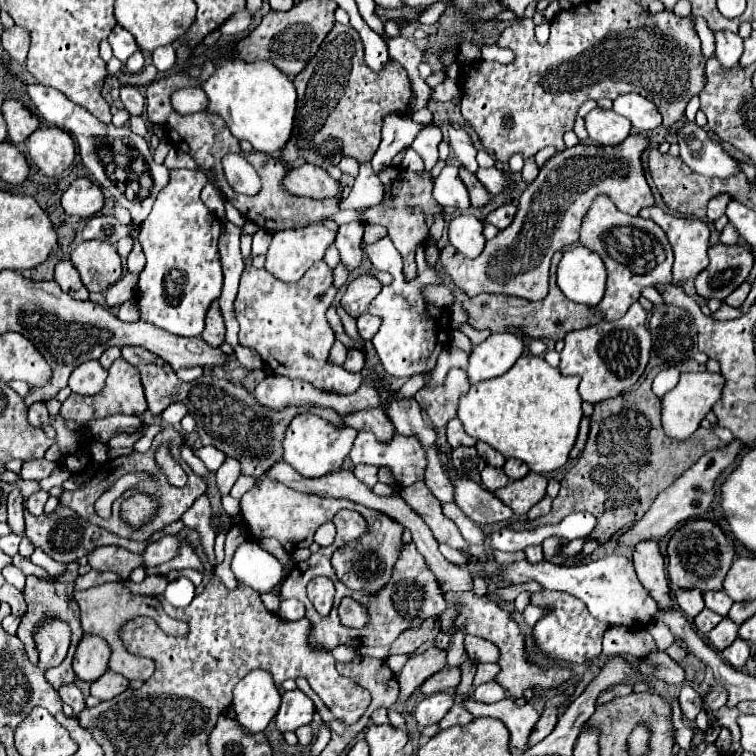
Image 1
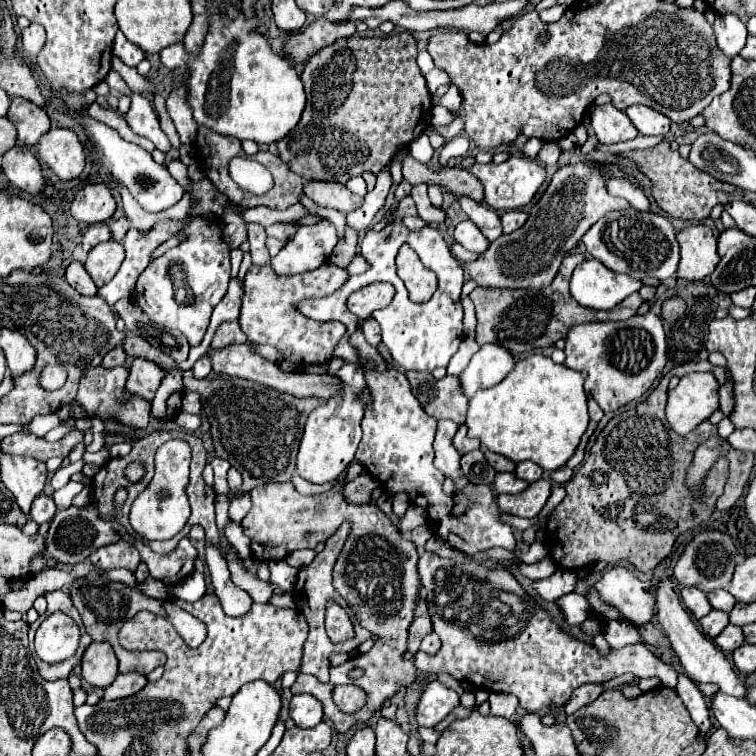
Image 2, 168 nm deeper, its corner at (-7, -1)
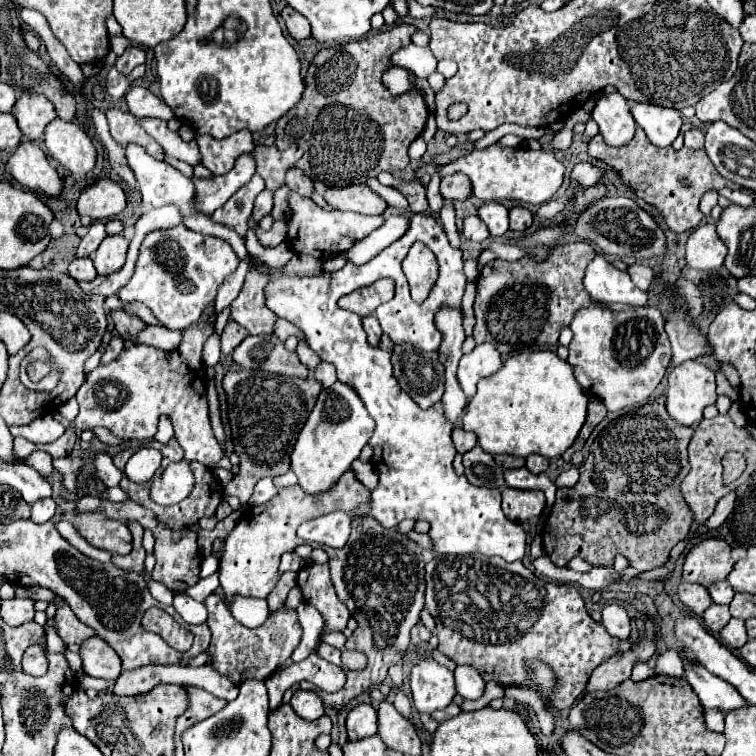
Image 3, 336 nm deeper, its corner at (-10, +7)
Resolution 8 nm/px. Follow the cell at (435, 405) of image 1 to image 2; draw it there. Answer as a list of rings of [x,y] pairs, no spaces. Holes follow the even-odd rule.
[[[406,374],[412,386],[412,394],[420,400],[424,410],[436,420],[448,418],[456,424],[465,423],[468,410],[468,398],[462,392],[458,376],[446,376],[442,380],[434,380],[432,374]]]

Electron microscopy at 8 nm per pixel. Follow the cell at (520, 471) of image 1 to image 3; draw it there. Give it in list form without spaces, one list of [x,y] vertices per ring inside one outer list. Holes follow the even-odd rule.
[[[531,454],[527,456],[527,468],[533,472],[533,474],[541,474],[547,470],[547,458],[541,456],[541,454]]]

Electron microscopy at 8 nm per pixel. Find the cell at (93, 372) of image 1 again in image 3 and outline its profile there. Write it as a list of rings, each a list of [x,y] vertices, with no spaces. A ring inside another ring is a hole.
[[[213,302],[203,310],[201,318],[185,328],[183,338],[173,350],[159,350],[155,346],[129,346],[105,366],[97,366],[77,390],[79,414],[75,418],[77,430],[89,430],[95,426],[109,428],[123,440],[149,440],[157,432],[161,416],[167,416],[175,430],[175,440],[181,444],[189,462],[197,460],[211,468],[223,456],[219,442],[215,440],[209,406],[207,406],[207,376],[201,360],[203,346],[215,330],[211,316],[215,314]]]

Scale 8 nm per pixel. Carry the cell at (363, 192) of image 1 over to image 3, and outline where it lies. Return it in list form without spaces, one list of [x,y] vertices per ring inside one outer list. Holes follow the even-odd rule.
[[[420,137],[414,140],[408,150],[408,154],[411,160],[420,160],[427,149],[426,142]]]

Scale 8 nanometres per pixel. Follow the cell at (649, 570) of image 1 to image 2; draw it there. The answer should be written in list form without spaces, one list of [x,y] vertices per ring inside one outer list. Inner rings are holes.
[[[668,576],[662,578],[656,584],[654,596],[656,596],[656,610],[658,610],[656,616],[658,616],[658,622],[660,622],[662,630],[666,632],[666,636],[670,638],[672,648],[678,654],[686,674],[692,680],[696,680],[696,682],[718,684],[724,694],[730,694],[730,696],[736,696],[736,698],[744,698],[746,696],[746,688],[744,688],[742,680],[732,672],[732,664],[728,662],[728,658],[696,628],[692,616],[684,610],[682,602],[680,602],[680,598],[676,594],[676,584],[672,584],[672,580]]]

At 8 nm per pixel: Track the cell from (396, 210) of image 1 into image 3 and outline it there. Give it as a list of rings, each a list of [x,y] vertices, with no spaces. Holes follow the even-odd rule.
[[[415,242],[415,246],[411,246],[409,254],[403,260],[403,272],[409,280],[413,300],[421,302],[421,298],[425,298],[429,294],[431,286],[435,284],[437,270],[439,270],[439,266],[437,266],[433,252],[427,250],[425,244]]]

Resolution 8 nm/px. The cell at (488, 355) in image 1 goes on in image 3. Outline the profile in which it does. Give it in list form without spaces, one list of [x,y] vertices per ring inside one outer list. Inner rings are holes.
[[[479,344],[471,354],[463,356],[457,368],[457,380],[465,396],[471,398],[475,394],[477,382],[485,376],[495,374],[501,368],[501,364],[501,354],[491,344]]]

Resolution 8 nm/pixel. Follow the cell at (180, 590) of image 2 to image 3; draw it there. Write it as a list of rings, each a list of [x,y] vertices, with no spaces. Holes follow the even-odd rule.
[[[207,556],[205,560],[203,560],[203,564],[201,564],[201,578],[207,578],[207,576],[211,576],[211,574],[215,574],[219,570],[219,558],[217,556]]]

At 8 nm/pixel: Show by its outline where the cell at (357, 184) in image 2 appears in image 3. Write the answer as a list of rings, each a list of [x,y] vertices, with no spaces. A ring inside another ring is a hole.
[[[368,178],[366,184],[377,194],[379,194],[389,206],[398,209],[406,209],[409,204],[407,199],[397,189],[393,187],[386,187],[379,183],[376,178]]]

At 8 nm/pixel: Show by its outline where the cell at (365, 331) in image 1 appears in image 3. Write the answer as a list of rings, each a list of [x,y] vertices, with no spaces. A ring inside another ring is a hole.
[[[373,314],[363,318],[363,328],[367,332],[367,342],[371,346],[377,346],[379,344],[379,338],[381,338],[381,326],[379,326],[379,322],[377,322],[377,318]]]

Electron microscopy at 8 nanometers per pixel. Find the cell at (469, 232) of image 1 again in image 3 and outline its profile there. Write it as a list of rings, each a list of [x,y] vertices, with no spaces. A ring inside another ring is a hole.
[[[467,216],[463,224],[463,236],[473,242],[483,242],[489,236],[489,230],[479,216]]]

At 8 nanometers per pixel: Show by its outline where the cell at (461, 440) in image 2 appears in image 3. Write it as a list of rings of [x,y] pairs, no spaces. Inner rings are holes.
[[[455,428],[455,430],[453,430],[451,440],[453,440],[455,450],[457,450],[459,454],[465,454],[465,452],[469,452],[471,448],[477,446],[475,434],[473,434],[473,432],[465,432],[465,430],[461,430],[461,428]]]

